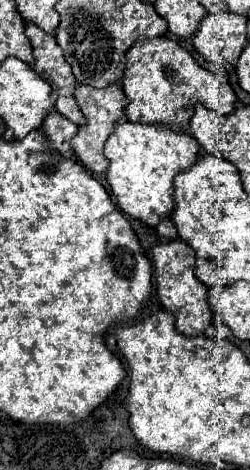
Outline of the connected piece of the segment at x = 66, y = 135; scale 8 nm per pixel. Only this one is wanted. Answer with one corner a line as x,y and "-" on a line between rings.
51,111
47,115
47,119
43,121
43,133
51,139
53,147
61,155
65,155
65,157
71,155
73,157
73,149
69,145
69,139
71,139
71,135
77,133
77,125
75,123
71,123
67,117
59,115
57,111

